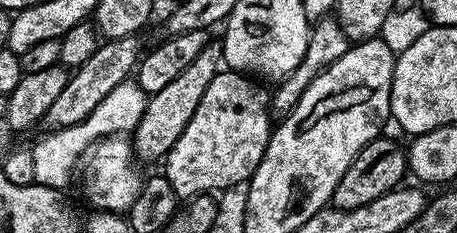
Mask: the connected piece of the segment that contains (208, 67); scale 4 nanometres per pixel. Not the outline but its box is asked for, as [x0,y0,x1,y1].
[130,40,222,163]

